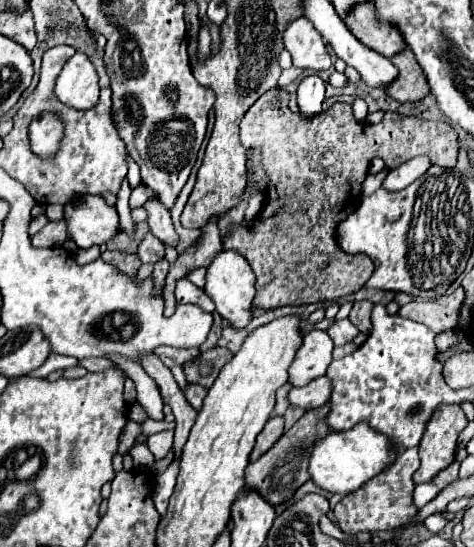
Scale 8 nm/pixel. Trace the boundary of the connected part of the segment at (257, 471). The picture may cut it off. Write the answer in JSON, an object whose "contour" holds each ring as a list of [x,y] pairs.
{"contour":[[[326,403],[318,409],[306,411],[294,423],[294,427],[276,441],[276,445],[272,449],[268,449],[258,461],[254,461],[246,467],[246,487],[244,487],[244,491],[258,491],[272,507],[276,507],[280,503],[286,503],[310,479],[308,463],[310,463],[310,457],[312,457],[312,447],[316,445],[318,439],[332,433],[332,429],[326,425],[326,415],[328,415],[328,409],[330,409],[328,405],[330,403]]]}

